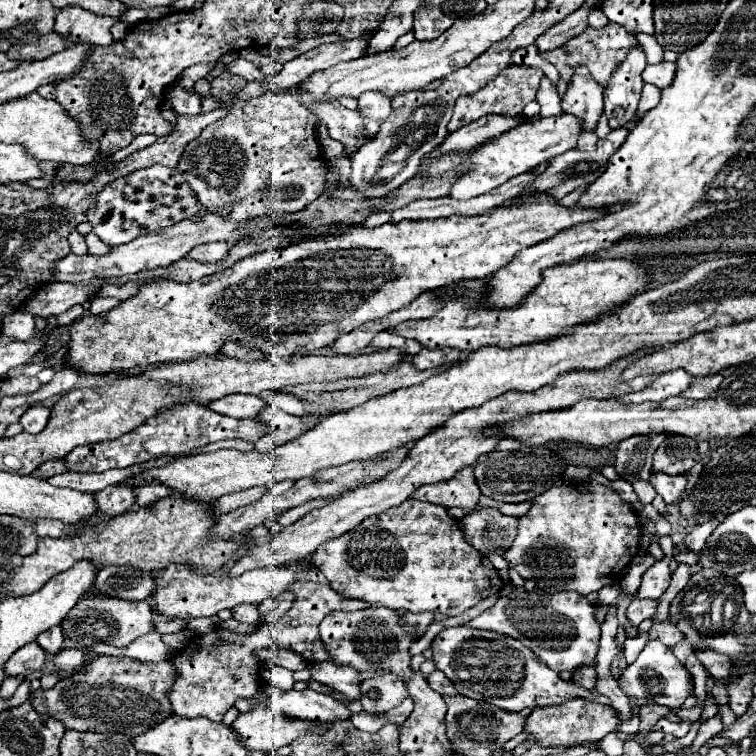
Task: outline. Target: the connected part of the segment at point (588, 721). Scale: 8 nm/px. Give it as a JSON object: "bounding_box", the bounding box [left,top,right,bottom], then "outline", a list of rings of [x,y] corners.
{"bounding_box":[525,699,621,747],"outline":[[[573,699],[565,701],[565,705],[549,705],[533,709],[533,713],[527,717],[525,731],[531,733],[545,747],[555,747],[555,745],[571,747],[587,741],[601,741],[607,733],[617,731],[619,725],[621,725],[619,713],[611,705],[593,705],[593,701]]]}

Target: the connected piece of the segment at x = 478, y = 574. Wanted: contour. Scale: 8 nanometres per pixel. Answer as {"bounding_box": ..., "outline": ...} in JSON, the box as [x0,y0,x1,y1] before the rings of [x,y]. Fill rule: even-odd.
{"bounding_box":[311,499,505,617],"outline":[[[407,499],[381,515],[367,517],[345,535],[333,541],[325,541],[325,545],[317,549],[311,561],[327,577],[331,587],[343,597],[361,599],[369,605],[383,605],[399,611],[407,609],[411,613],[435,611],[447,617],[455,617],[487,599],[489,595],[497,595],[505,585],[491,561],[483,553],[477,553],[477,549],[473,549],[463,539],[457,521],[447,515],[445,507],[429,505],[427,501],[417,499]]]}

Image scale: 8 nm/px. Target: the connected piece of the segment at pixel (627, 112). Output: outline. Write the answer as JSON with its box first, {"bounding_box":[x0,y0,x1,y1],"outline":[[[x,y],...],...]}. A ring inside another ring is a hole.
{"bounding_box":[603,47,647,127],"outline":[[[633,47],[625,61],[619,65],[619,69],[609,79],[609,85],[605,87],[603,99],[605,99],[605,115],[609,119],[609,127],[625,127],[637,109],[643,79],[641,73],[647,67],[645,53],[641,47]]]}

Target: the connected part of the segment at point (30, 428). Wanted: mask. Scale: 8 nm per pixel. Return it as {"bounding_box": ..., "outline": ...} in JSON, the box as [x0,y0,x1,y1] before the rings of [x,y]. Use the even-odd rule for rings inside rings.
{"bounding_box":[19,405,49,433],"outline":[[[35,405],[35,407],[29,407],[23,417],[19,419],[19,423],[23,425],[23,431],[27,433],[39,433],[45,429],[47,421],[49,421],[49,409],[47,407],[41,407],[41,405]]]}

